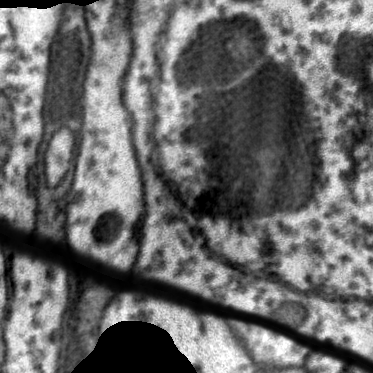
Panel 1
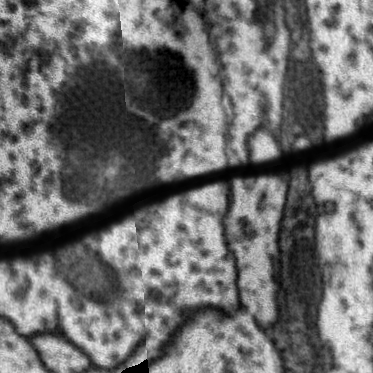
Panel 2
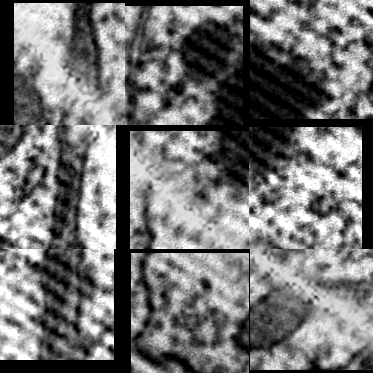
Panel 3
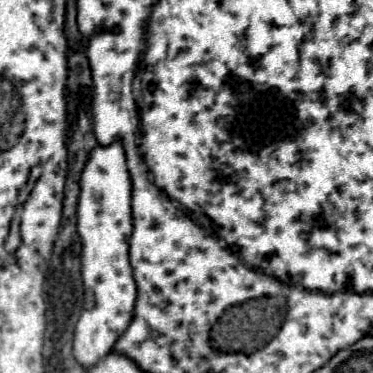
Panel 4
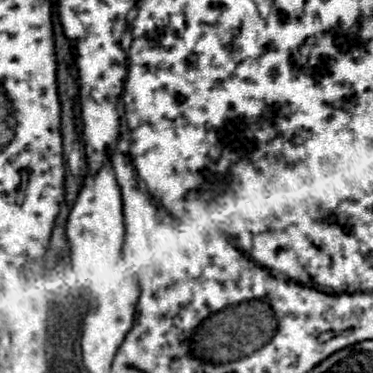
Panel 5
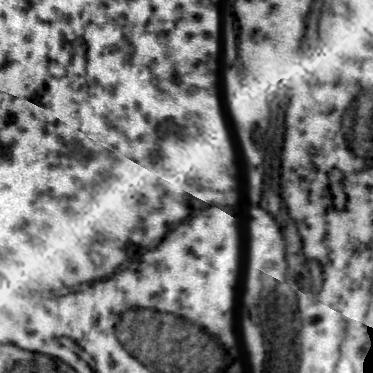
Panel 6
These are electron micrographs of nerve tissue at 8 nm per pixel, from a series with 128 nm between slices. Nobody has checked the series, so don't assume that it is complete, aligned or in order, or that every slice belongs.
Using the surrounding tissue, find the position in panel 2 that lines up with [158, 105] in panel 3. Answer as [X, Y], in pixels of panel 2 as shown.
[209, 138]

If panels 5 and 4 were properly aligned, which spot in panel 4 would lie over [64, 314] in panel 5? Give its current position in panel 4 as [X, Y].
[55, 318]

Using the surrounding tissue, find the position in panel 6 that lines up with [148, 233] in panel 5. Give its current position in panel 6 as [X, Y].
[224, 226]

